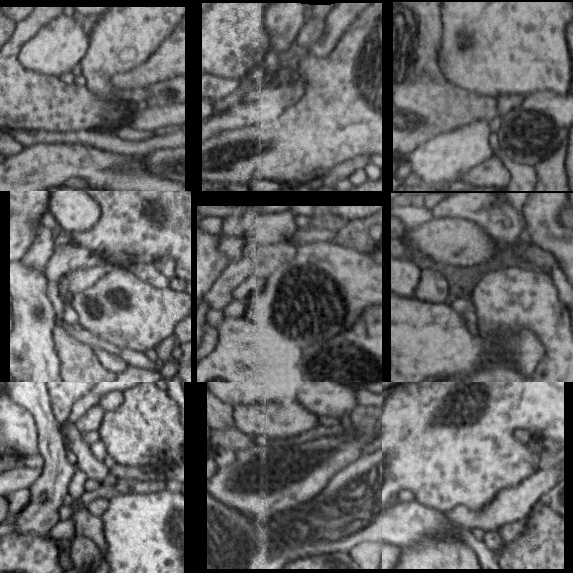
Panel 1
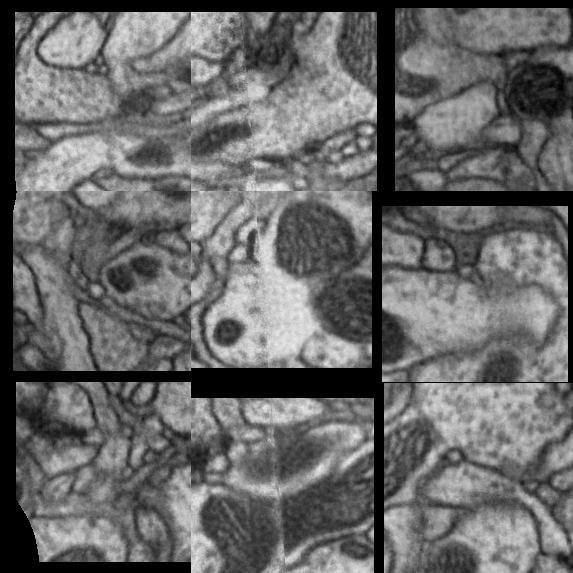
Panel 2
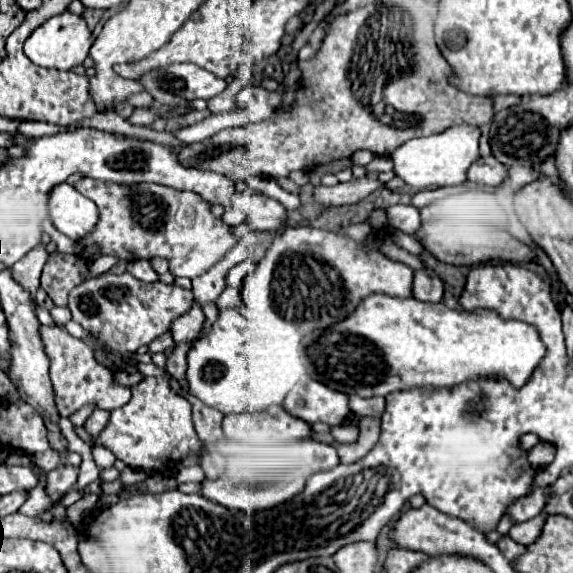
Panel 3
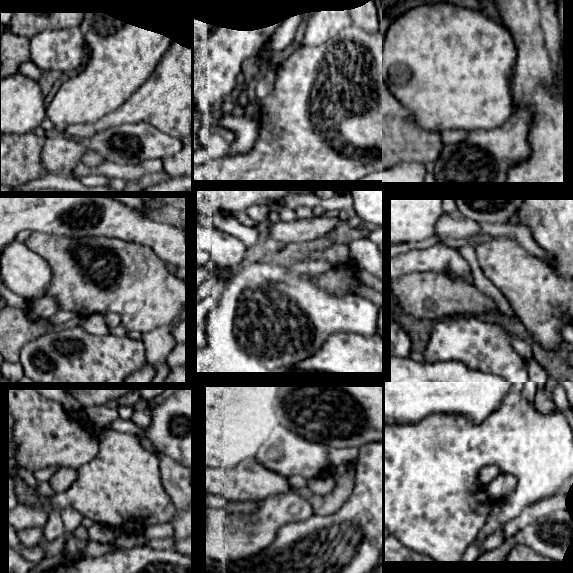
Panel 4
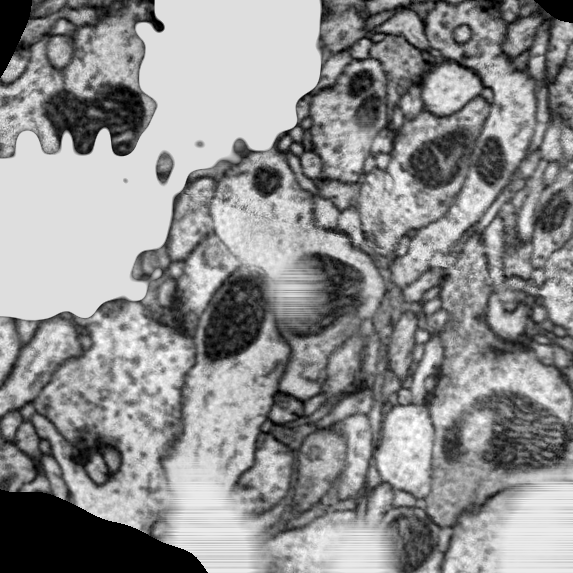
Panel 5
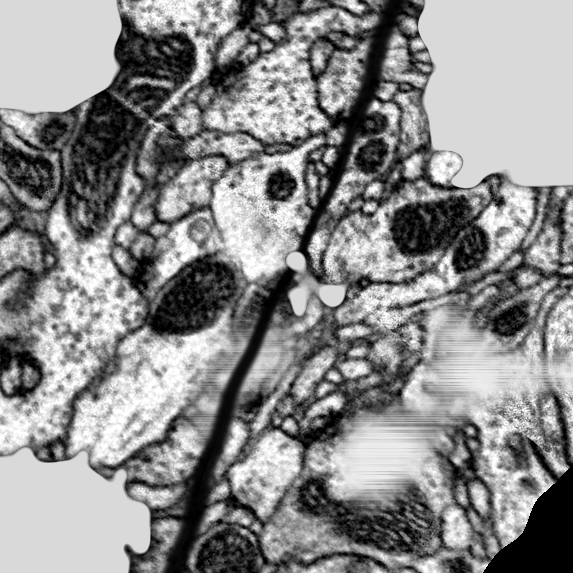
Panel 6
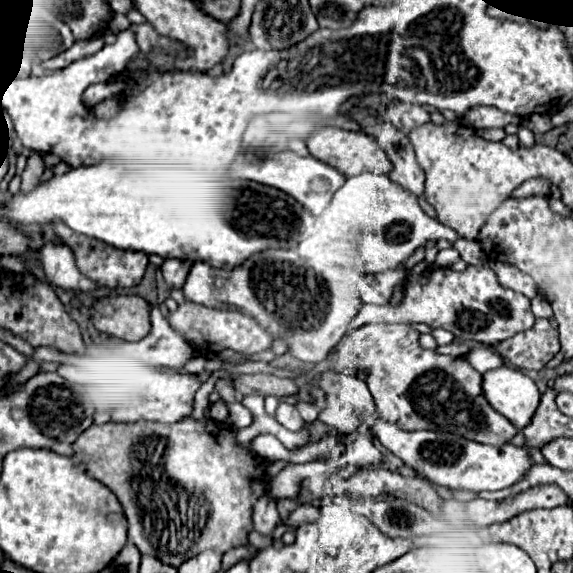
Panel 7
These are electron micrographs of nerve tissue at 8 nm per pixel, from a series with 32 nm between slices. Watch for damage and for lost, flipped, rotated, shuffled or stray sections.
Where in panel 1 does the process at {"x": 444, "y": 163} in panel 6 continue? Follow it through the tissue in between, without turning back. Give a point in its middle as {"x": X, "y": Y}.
{"x": 71, "y": 205}

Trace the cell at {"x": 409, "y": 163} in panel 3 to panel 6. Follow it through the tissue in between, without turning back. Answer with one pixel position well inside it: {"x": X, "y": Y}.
{"x": 258, "y": 478}

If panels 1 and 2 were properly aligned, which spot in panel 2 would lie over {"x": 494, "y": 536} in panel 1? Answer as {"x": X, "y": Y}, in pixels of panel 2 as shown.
{"x": 545, "y": 488}

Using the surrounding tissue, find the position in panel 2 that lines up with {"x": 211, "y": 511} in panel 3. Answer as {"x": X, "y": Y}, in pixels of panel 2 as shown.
{"x": 241, "y": 499}

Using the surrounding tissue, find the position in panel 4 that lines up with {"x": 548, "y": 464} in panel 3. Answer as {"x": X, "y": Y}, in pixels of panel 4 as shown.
{"x": 510, "y": 496}

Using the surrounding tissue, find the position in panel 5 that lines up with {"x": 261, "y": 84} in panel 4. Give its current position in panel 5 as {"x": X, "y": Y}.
{"x": 550, "y": 352}

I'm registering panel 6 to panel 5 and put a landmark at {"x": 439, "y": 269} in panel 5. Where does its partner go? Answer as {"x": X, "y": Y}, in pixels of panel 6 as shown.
{"x": 377, "y": 324}

